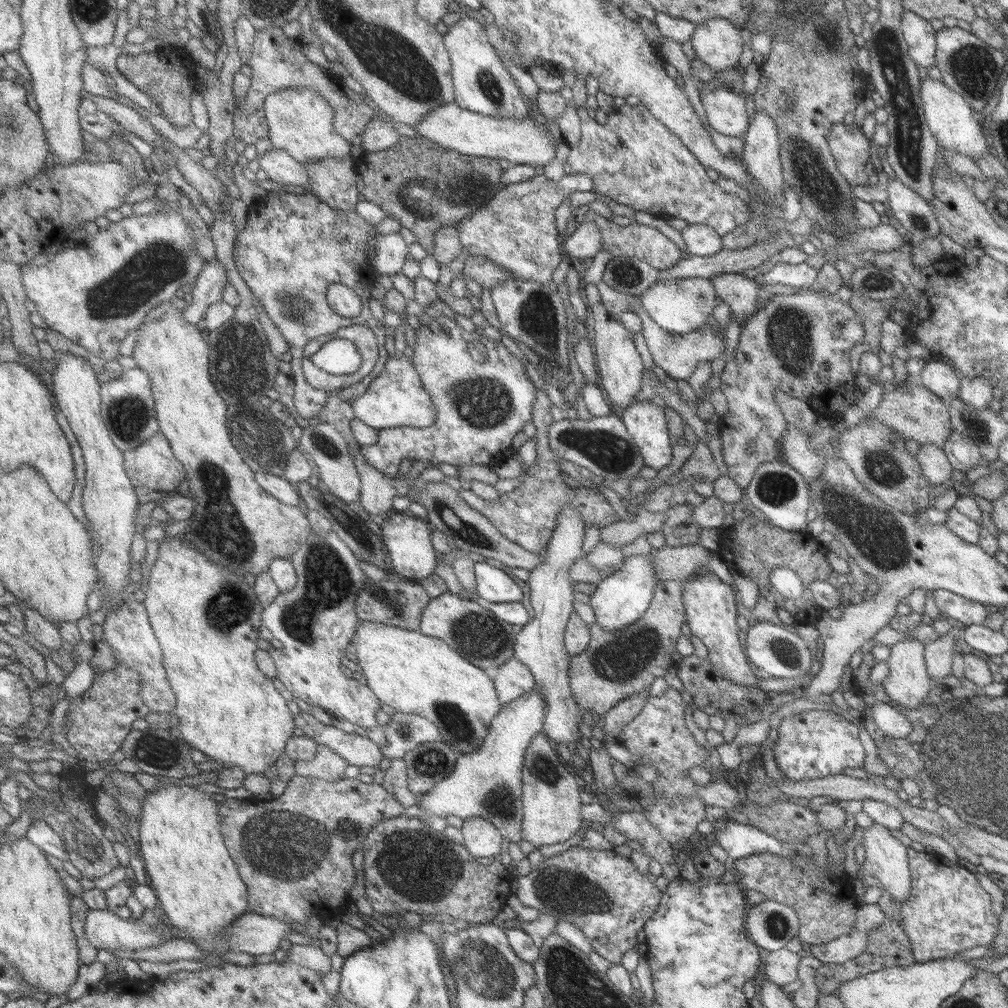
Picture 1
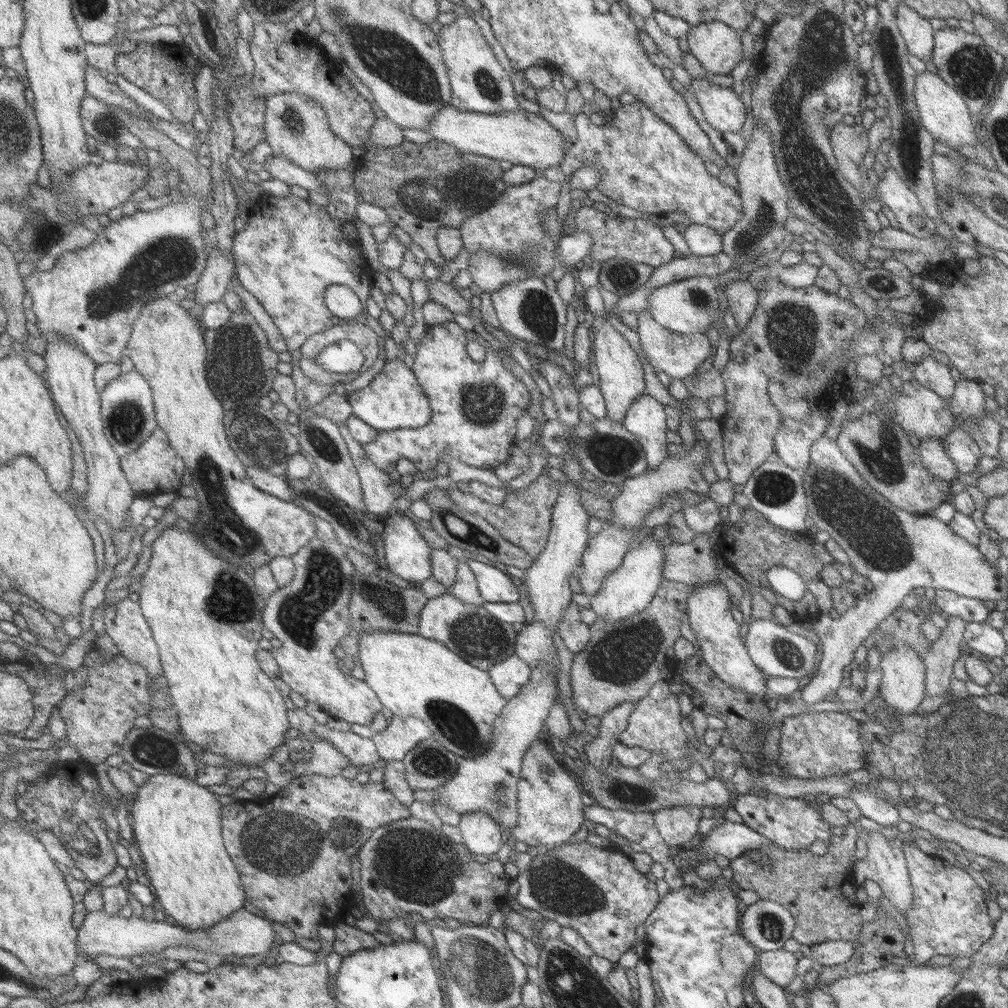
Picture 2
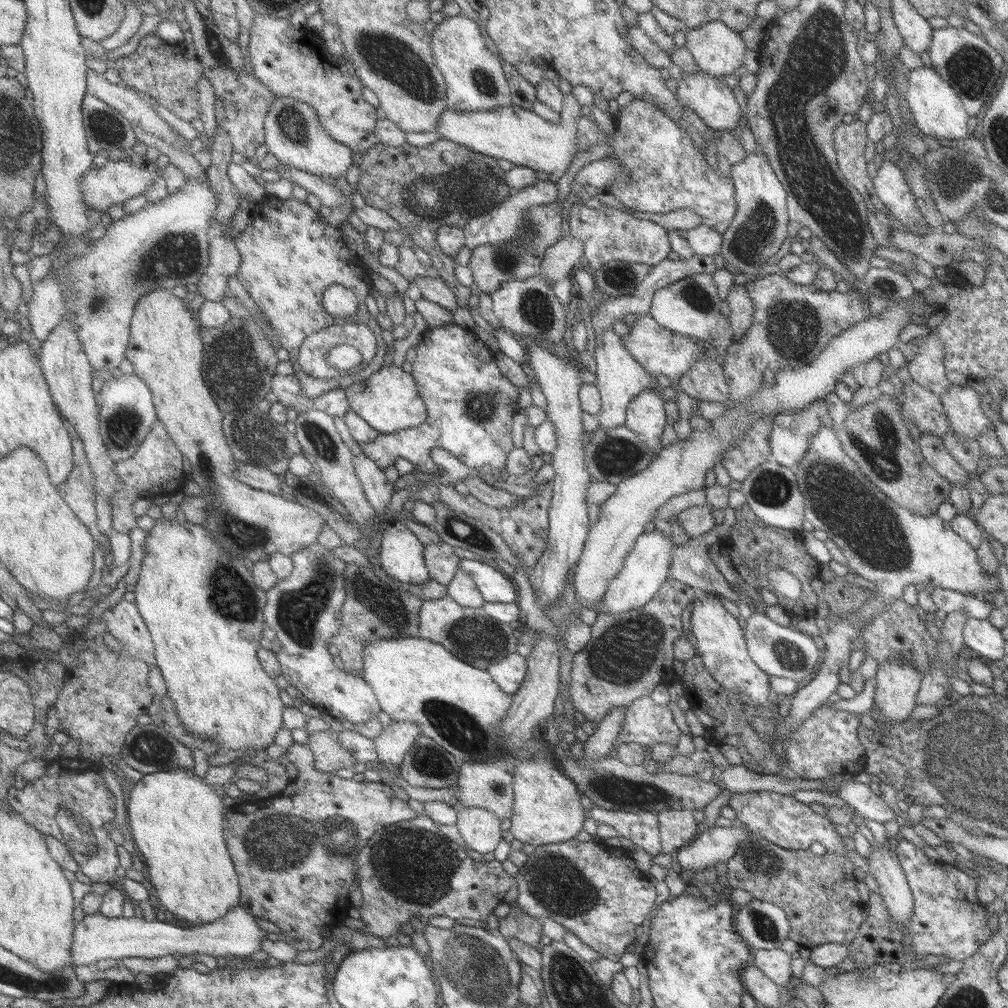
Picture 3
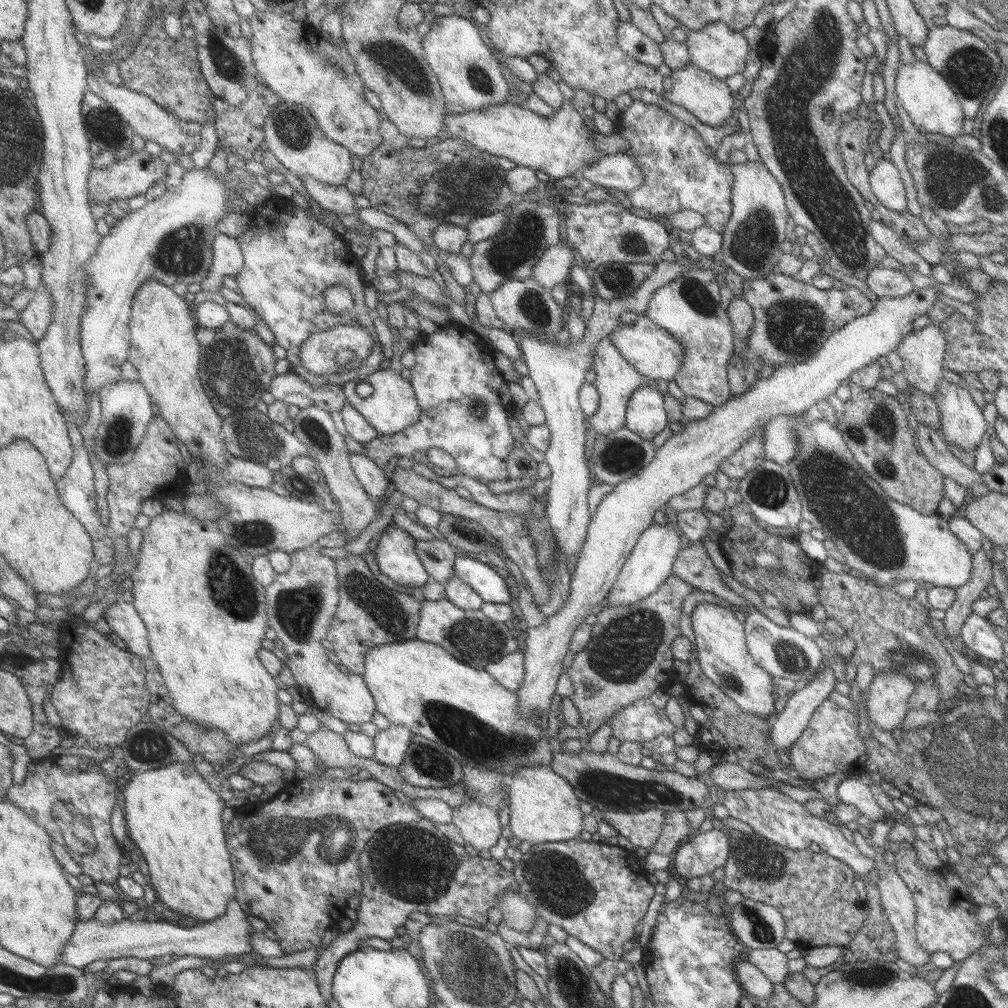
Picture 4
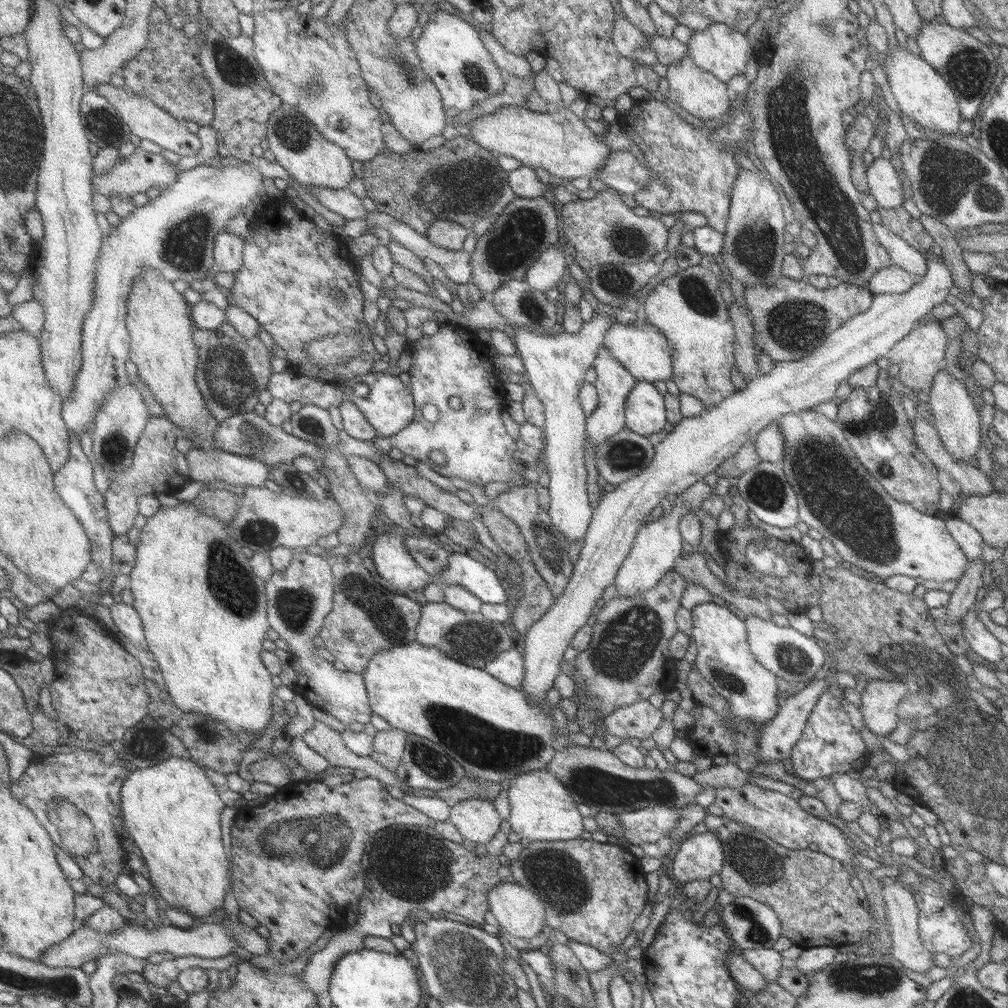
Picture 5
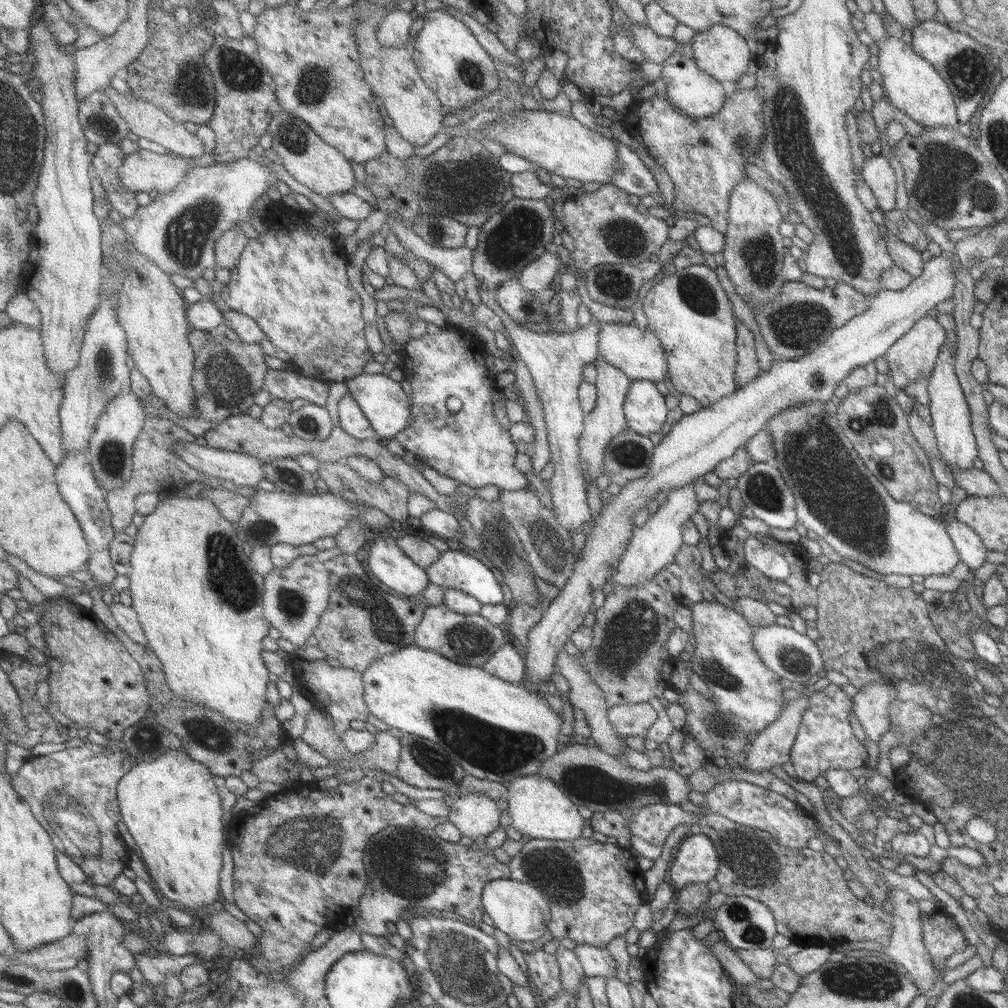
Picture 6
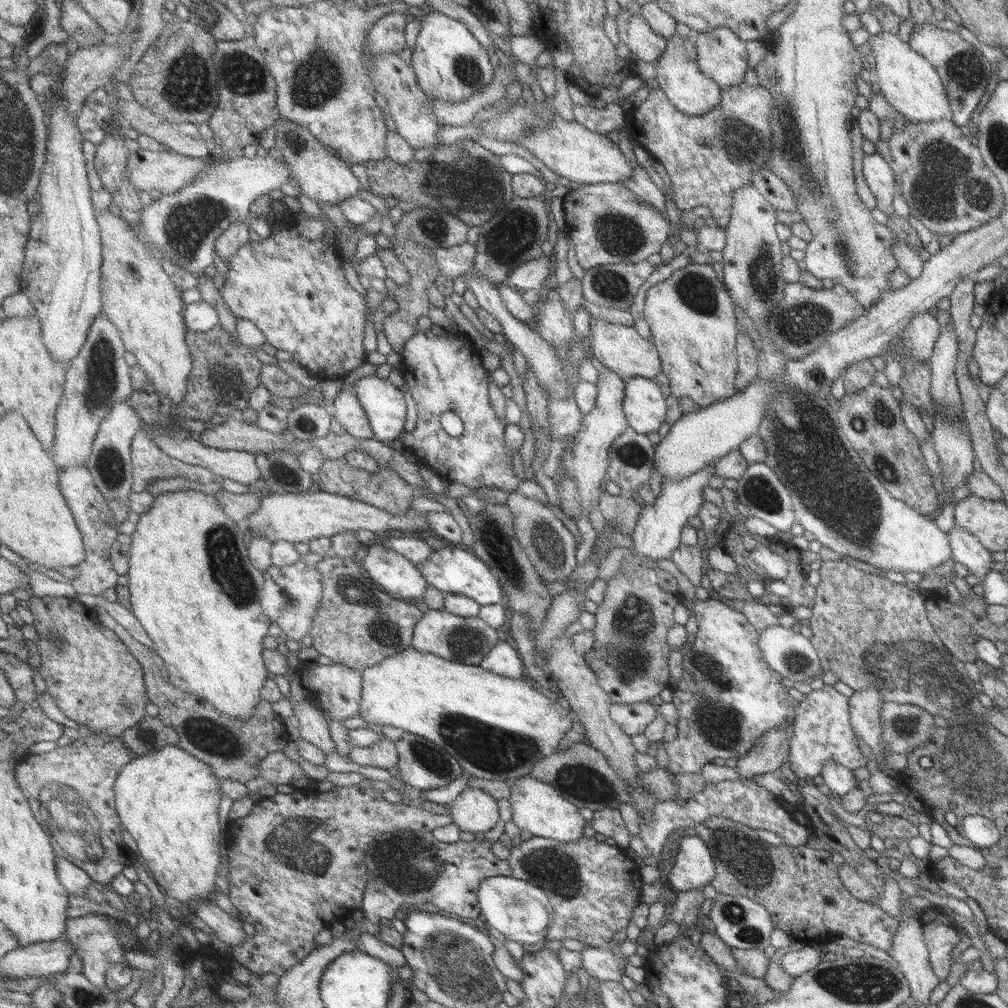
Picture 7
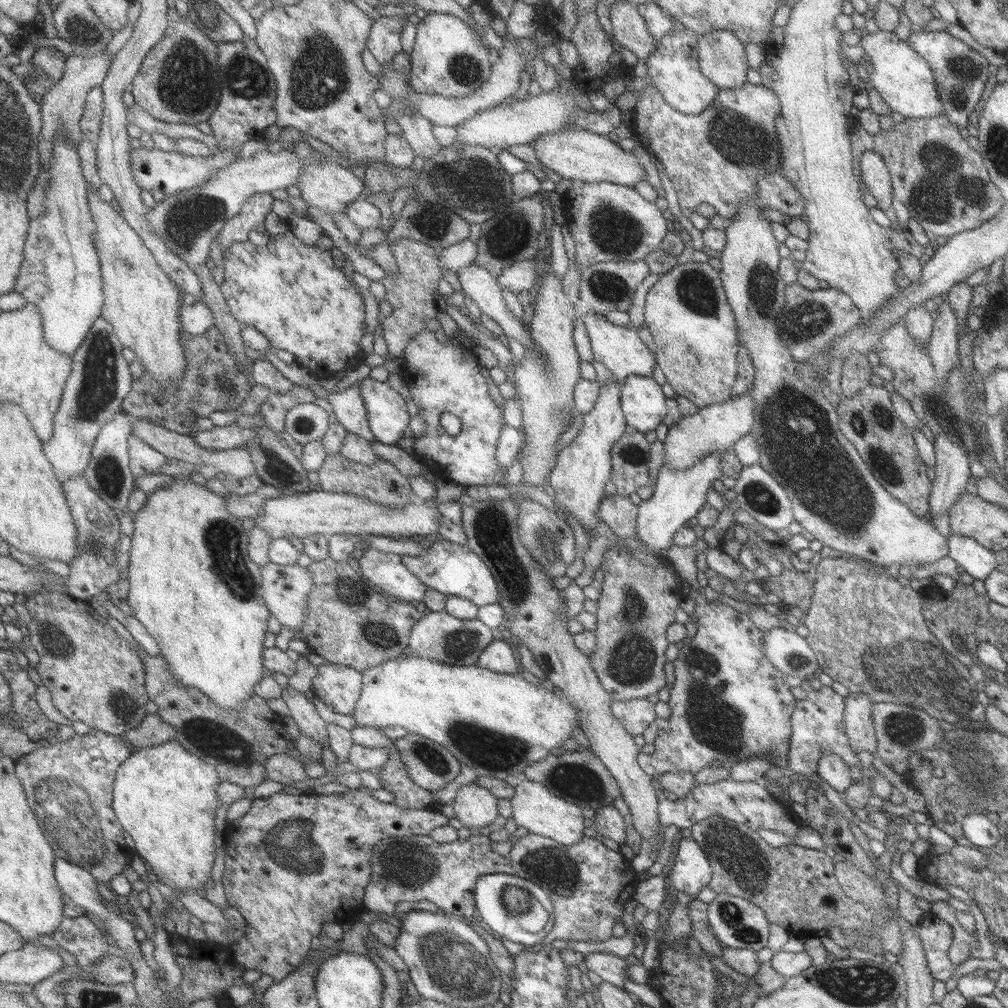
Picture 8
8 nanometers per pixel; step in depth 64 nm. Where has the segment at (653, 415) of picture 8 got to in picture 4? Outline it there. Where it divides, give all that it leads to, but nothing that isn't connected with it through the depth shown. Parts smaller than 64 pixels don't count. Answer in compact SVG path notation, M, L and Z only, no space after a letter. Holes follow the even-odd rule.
M640 386L631 394L624 412L624 427L639 438L649 440L666 425L664 395L658 389Z

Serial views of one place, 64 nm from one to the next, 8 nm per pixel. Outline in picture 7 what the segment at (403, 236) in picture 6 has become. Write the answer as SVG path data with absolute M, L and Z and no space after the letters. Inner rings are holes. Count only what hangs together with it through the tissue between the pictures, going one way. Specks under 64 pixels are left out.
M465 243L450 248L431 249L431 255L439 263L443 276L455 280L474 270L477 248L473 244Z

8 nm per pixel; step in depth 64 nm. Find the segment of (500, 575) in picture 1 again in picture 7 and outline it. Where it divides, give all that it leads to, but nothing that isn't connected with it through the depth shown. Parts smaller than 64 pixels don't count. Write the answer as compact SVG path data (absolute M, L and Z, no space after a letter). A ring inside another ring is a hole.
M448 543L434 552L427 562L416 564L426 576L430 587L438 588L445 593L468 596L479 602L480 606L495 604L501 600L501 587L491 571L473 550L462 545Z

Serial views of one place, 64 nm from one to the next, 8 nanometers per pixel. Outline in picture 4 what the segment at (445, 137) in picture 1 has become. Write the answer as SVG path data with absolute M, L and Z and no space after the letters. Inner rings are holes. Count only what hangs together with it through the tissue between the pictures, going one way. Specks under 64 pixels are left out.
M563 99L562 105L549 117L539 116L526 106L507 102L463 114L448 113L445 123L444 130L450 134L449 138L466 140L477 150L505 158L517 166L541 170L551 182L569 174L575 176L579 169L598 159L592 139L586 134L584 117L569 99Z

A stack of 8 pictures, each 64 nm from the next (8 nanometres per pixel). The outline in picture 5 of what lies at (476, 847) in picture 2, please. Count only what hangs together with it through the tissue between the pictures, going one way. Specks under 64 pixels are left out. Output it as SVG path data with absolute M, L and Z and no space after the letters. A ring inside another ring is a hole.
M472 798L452 807L451 822L467 841L483 848L499 830L499 814L488 799Z

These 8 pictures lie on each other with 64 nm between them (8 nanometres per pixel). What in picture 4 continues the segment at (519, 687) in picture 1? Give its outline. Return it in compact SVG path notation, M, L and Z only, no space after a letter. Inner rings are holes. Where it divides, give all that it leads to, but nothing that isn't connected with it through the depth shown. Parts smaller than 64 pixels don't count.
M517 650L511 654L501 657L499 660L486 665L483 669L487 674L493 676L501 686L505 687L507 691L517 692L519 686L523 684L523 667L521 660L522 651Z

